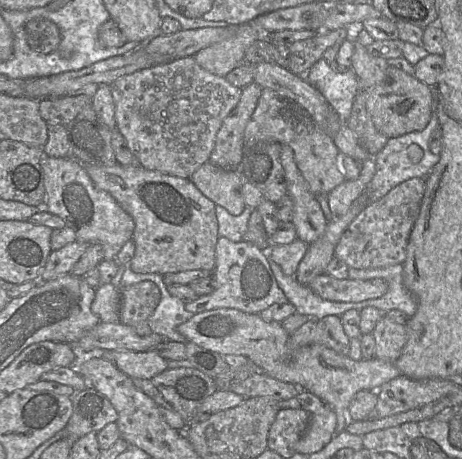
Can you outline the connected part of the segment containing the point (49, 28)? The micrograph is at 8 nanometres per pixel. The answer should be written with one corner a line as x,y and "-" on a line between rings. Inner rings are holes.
32,19
25,25
29,47
36,52
49,54
58,49
61,36
58,26
47,19

